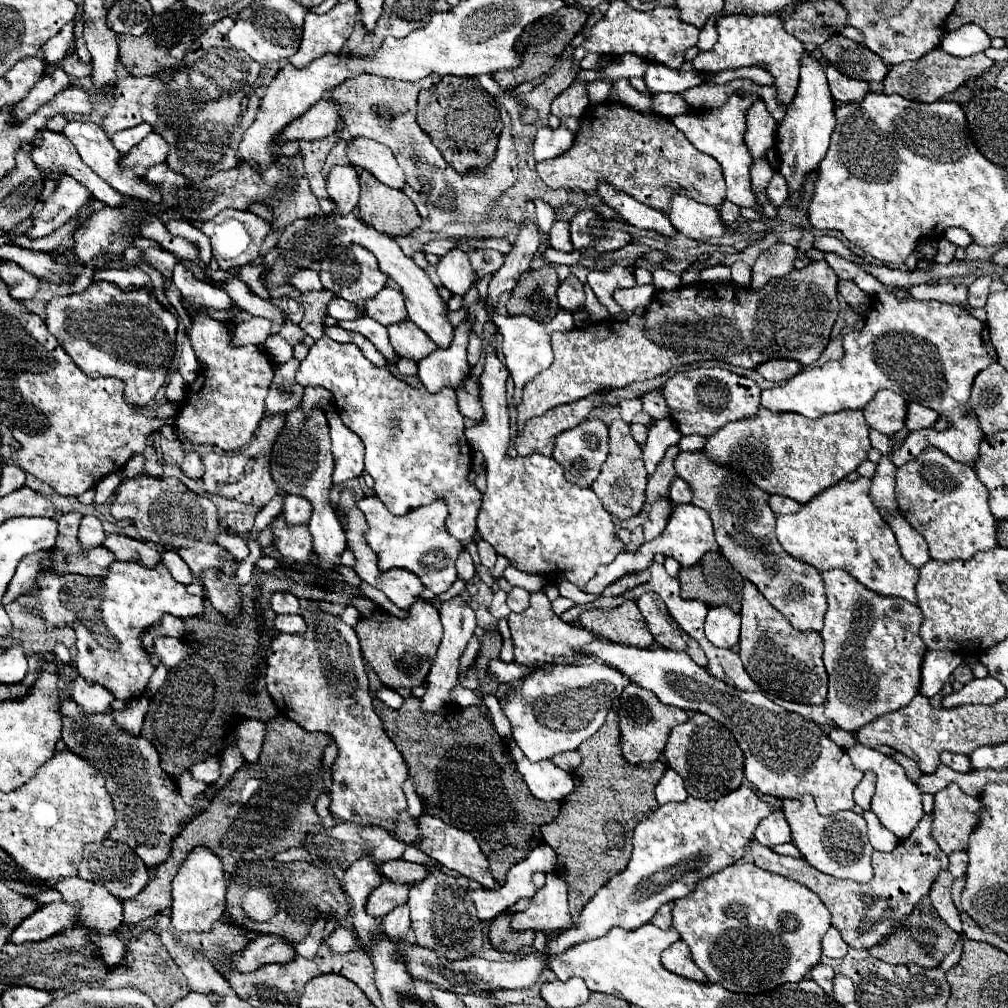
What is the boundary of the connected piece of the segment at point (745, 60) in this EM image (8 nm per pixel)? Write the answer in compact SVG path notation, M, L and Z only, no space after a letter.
M721 16L717 20L717 32L717 44L711 50L699 52L693 58L693 68L701 74L713 74L745 66L763 66L775 78L773 86L777 88L779 103L789 105L799 84L801 42L783 30L783 22L777 16Z

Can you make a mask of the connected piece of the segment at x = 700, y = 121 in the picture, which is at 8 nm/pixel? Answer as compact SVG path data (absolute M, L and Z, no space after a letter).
M733 94L721 108L715 110L699 110L689 116L673 116L673 124L689 138L697 150L713 156L721 168L727 182L727 198L737 206L755 208L755 196L751 192L751 180L749 180L749 168L753 164L753 158L745 146L743 132L745 132L745 110L757 100L759 96L739 96Z

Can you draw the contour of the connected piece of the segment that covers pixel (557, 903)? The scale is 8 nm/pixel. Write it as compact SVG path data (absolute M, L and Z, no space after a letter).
M547 872L547 882L537 890L529 908L515 914L511 928L513 930L543 930L545 934L555 934L565 928L571 928L571 914L567 906L567 882L557 874Z

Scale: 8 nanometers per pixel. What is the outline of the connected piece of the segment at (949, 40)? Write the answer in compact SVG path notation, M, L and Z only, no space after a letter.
M963 24L957 30L945 32L939 46L953 56L971 56L977 52L985 52L991 46L991 38L989 34L985 34L985 30L981 30L981 26Z

